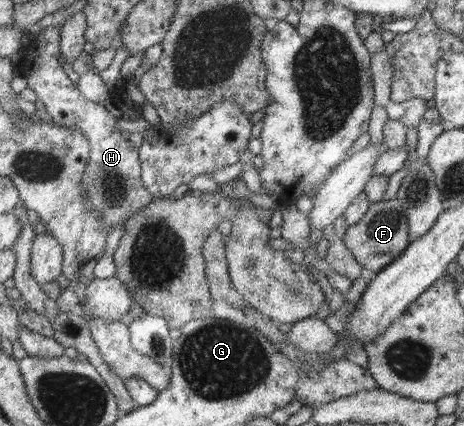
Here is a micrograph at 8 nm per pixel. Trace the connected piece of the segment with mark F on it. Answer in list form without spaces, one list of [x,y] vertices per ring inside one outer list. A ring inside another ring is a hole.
[[[398,199],[382,200],[371,203],[366,214],[346,230],[343,243],[362,266],[373,273],[381,271],[400,255],[412,242],[408,232],[408,219],[405,208]]]

